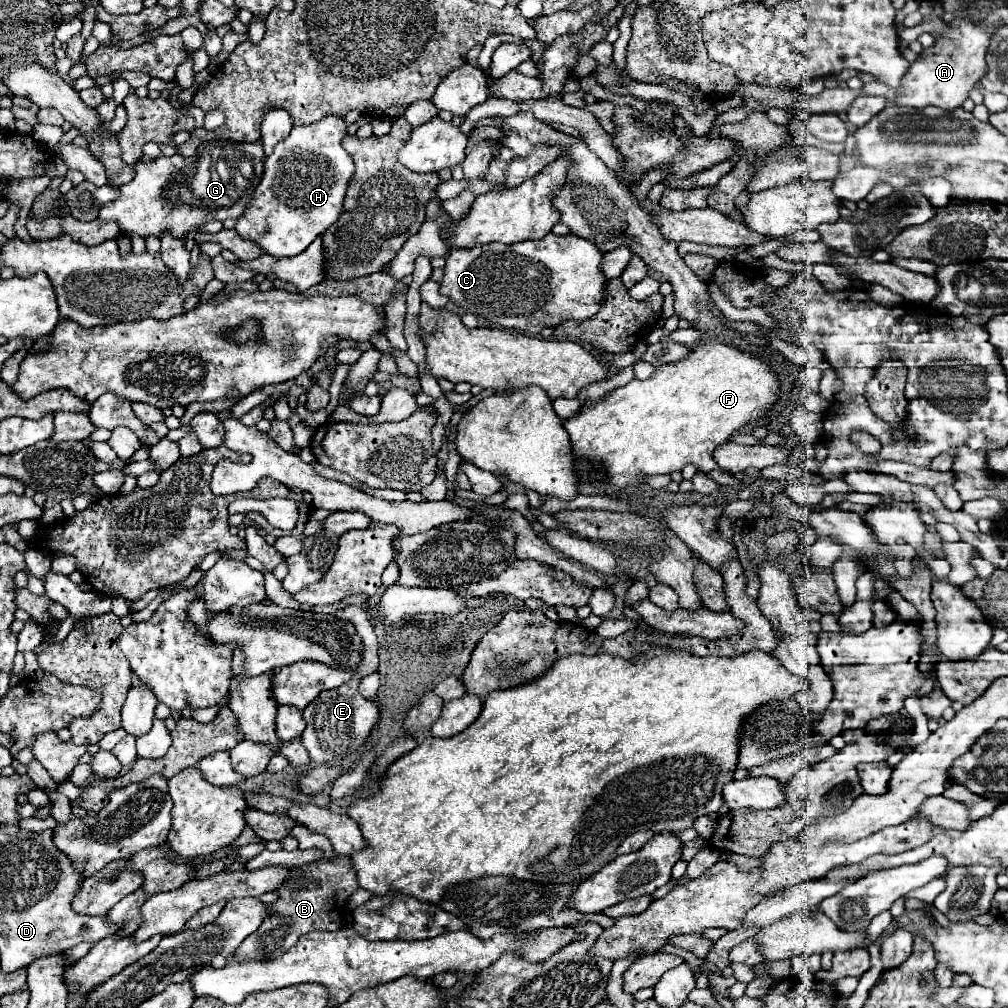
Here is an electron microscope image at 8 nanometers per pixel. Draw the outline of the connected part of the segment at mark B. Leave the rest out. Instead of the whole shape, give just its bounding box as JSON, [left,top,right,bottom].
[237,856,359,958]

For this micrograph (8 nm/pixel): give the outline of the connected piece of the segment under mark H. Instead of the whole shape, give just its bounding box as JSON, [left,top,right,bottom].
[235,116,355,258]

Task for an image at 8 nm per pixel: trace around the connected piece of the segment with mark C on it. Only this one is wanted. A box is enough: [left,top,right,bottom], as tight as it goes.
[441,232,607,336]

